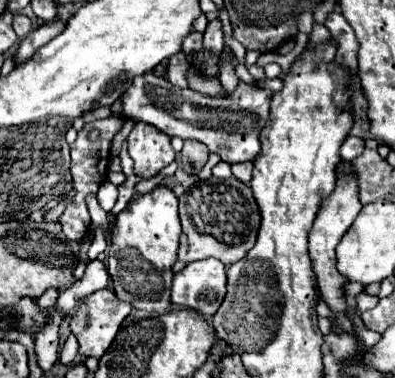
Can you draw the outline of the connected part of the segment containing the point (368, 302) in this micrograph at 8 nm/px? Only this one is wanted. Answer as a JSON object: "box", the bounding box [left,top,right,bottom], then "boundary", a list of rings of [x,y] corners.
{"box":[357,293,379,313],"boundary":[[[367,293],[357,295],[357,309],[359,309],[359,313],[363,313],[363,311],[367,311],[367,309],[375,307],[377,303],[379,303],[379,299],[377,299],[377,297],[373,297],[373,295],[367,295]]]}

